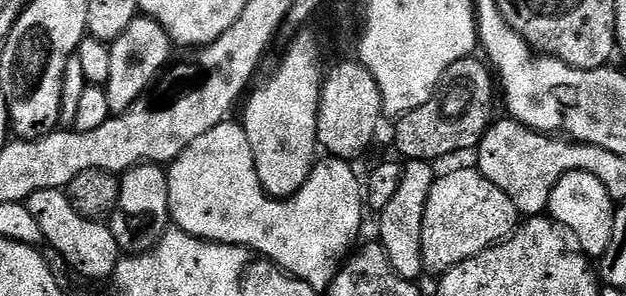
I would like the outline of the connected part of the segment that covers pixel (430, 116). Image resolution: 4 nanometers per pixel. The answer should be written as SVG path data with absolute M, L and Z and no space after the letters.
M478 56L462 58L452 64L450 74L455 77L454 86L439 89L428 104L403 114L393 123L394 146L403 154L403 159L434 164L437 158L458 154L461 150L473 151L495 121L496 78L489 65Z

